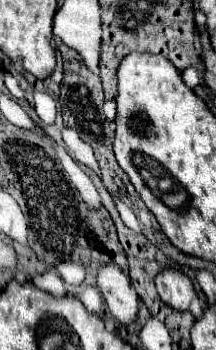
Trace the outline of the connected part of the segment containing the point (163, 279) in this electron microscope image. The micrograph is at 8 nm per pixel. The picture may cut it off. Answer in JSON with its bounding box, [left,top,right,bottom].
[156,269,196,311]

